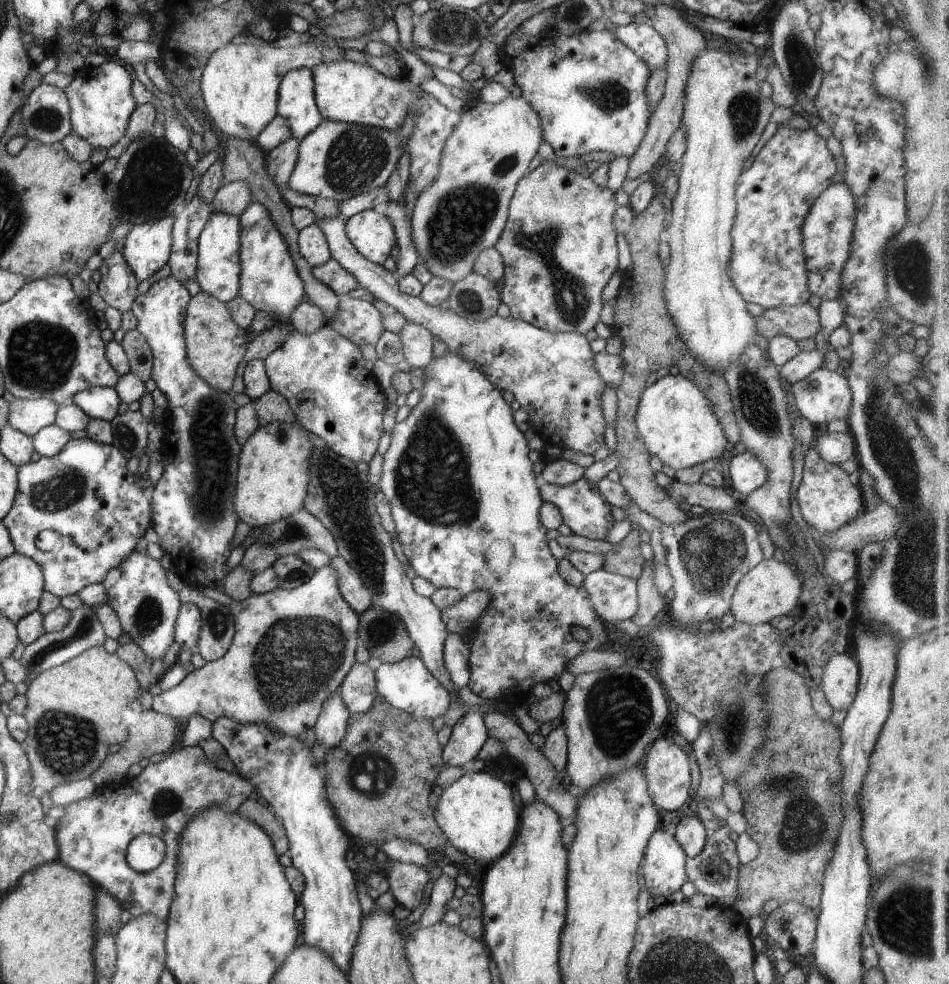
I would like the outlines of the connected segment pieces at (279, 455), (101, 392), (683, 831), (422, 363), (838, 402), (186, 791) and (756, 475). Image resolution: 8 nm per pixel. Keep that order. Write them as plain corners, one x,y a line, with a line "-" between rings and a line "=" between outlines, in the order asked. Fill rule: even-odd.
274,421
259,426
243,444
239,454
235,513
252,527
268,526
300,510
306,498
309,458
314,445
302,425
=
92,387
76,393
69,402
80,405
91,419
105,421
116,418
122,403
115,387
=
691,807
681,812
675,839
688,858
695,857
703,848
709,832
=
405,322
399,336
403,344
406,362
413,368
426,368
433,360
432,340
434,335
424,325
=
825,367
790,385
796,397
796,406
802,417
812,424
828,424
831,420
844,418
852,406
849,380
837,371
=
200,745
181,747
166,758
158,758
150,762
144,769
136,769
125,782
114,787
104,787
100,794
89,790
80,800
65,805
62,818
55,821
56,842
59,846
59,860
68,868
80,871
89,876
98,889
111,894
132,917
152,913
158,918
168,916
174,895
177,873
177,852
181,830
188,821
202,809
220,805
227,811
237,811
238,807
250,796
255,794
253,786
240,774
225,771
214,766
-
142,833
159,836
167,846
167,853
158,868
141,873
135,871
126,860
127,848
132,839
=
741,449
740,453
733,456
729,470
731,487
741,499
760,488
768,478
767,466
748,449

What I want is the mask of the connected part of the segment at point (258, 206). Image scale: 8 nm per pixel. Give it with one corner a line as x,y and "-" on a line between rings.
252,202
239,216
241,222
240,235
240,290
239,296
247,300
256,311
266,311
272,313
278,323
287,325
292,311
304,300
305,284
298,274
295,262
293,261
291,250
287,242
280,234
276,223
271,220
271,214
262,203

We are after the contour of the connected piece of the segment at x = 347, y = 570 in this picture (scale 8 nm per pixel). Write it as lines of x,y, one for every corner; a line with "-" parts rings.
338,554
329,564
337,570
341,597
352,607
352,610
361,614
372,607
372,591
346,559

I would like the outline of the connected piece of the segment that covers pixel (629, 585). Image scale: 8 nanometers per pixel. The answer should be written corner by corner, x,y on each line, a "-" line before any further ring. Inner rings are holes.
602,568
583,577
591,596
592,606
606,627
616,628
616,622
632,619
638,612
637,580
617,575
614,568

